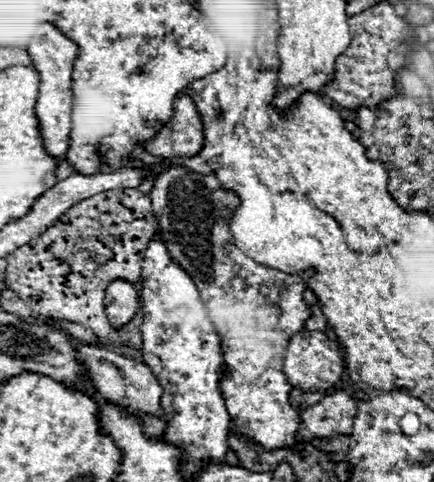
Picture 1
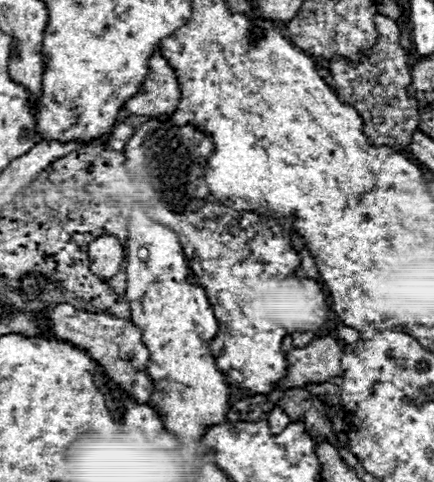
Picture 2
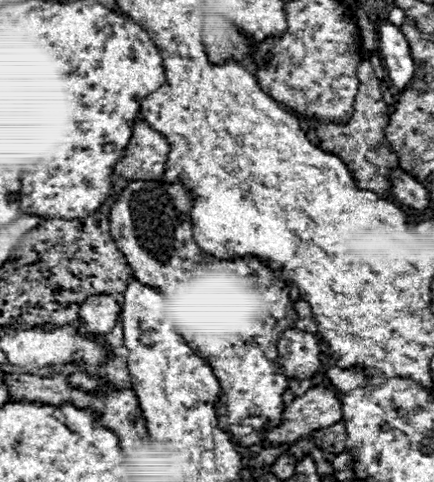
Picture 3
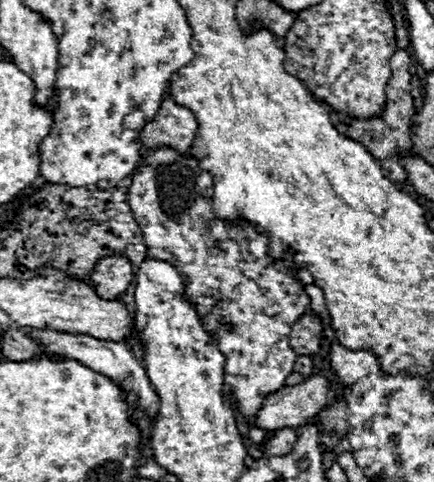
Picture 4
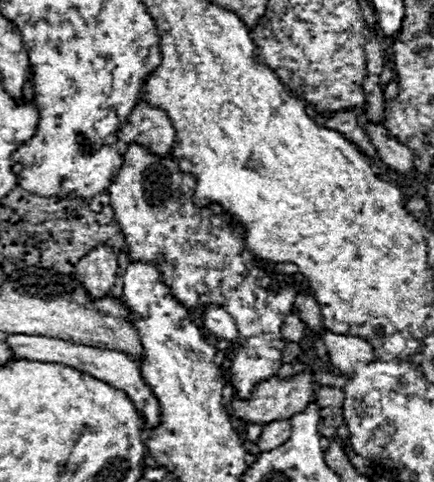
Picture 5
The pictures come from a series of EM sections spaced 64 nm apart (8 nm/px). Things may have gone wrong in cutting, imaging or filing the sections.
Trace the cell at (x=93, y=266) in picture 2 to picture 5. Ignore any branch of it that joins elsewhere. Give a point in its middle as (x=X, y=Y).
(x=98, y=272)

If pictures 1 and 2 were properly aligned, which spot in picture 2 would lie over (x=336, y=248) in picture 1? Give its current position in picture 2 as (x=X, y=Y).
(x=316, y=193)

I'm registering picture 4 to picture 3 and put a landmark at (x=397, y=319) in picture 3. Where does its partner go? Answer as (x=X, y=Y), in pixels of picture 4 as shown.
(x=408, y=310)

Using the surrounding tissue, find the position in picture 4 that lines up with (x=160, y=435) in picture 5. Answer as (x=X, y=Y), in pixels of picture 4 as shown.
(x=164, y=436)

